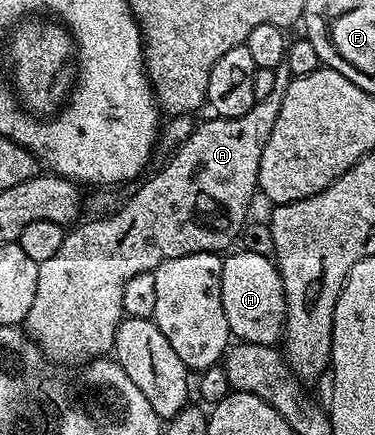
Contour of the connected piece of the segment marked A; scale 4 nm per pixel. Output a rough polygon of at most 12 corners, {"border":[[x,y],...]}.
{"border":[[290,68],[38,263],[45,359],[107,355],[130,276],[214,254],[258,198]]}

